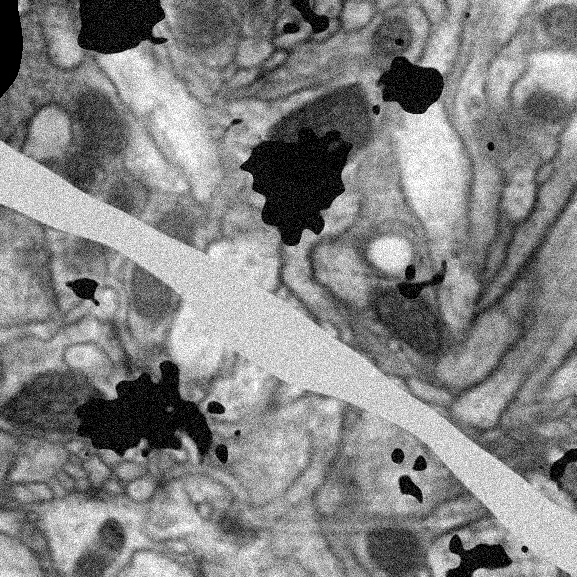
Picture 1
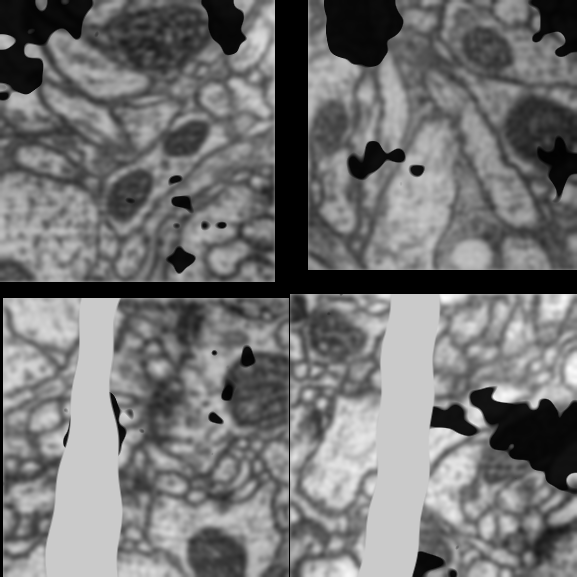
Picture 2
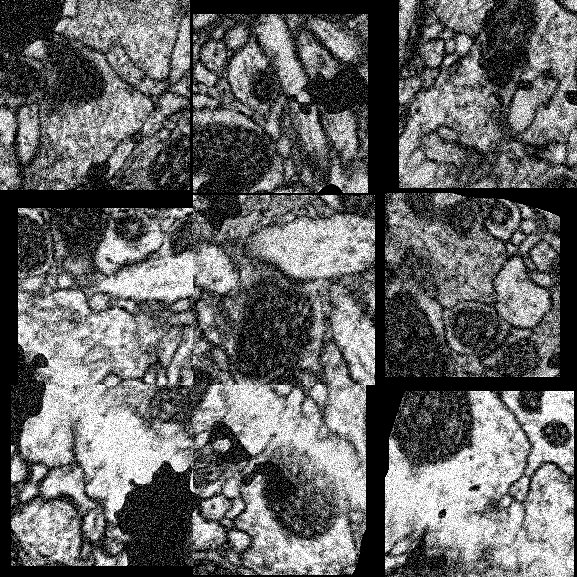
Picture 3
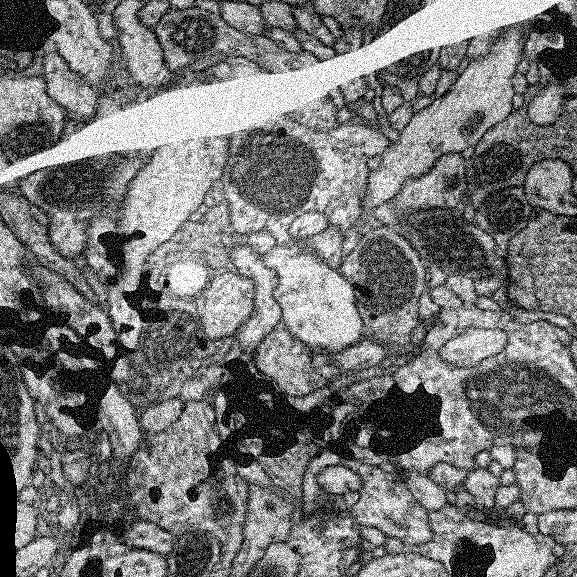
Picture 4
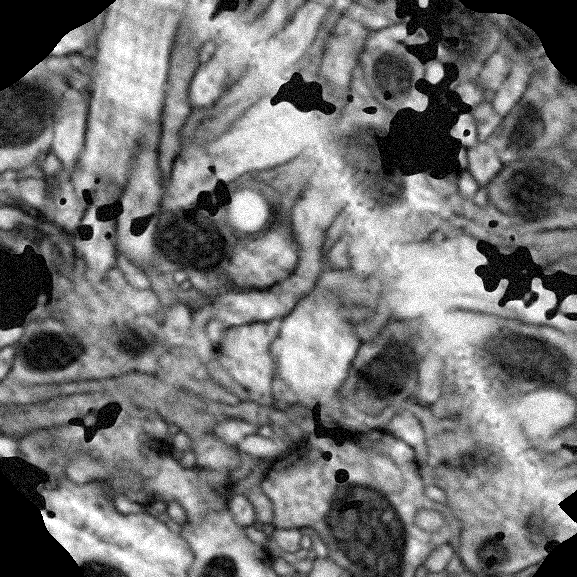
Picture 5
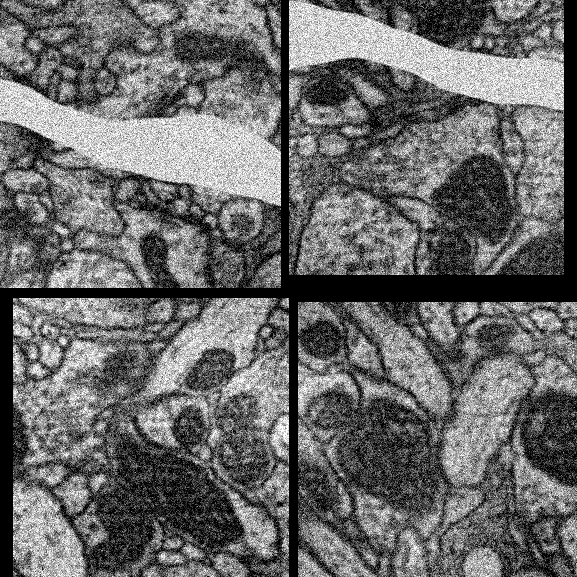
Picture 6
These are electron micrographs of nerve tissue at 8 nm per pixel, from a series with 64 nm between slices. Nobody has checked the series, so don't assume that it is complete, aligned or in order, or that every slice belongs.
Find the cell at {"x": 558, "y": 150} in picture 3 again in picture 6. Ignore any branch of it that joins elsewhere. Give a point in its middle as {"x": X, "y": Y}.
{"x": 153, "y": 576}

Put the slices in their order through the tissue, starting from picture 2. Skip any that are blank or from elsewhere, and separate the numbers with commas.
2, 5, 1, 4, 3, 6

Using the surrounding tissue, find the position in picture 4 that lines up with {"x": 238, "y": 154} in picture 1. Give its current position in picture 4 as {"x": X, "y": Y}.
{"x": 340, "y": 181}

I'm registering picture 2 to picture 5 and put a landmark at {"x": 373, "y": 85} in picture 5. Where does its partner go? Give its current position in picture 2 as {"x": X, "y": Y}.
{"x": 478, "y": 68}

